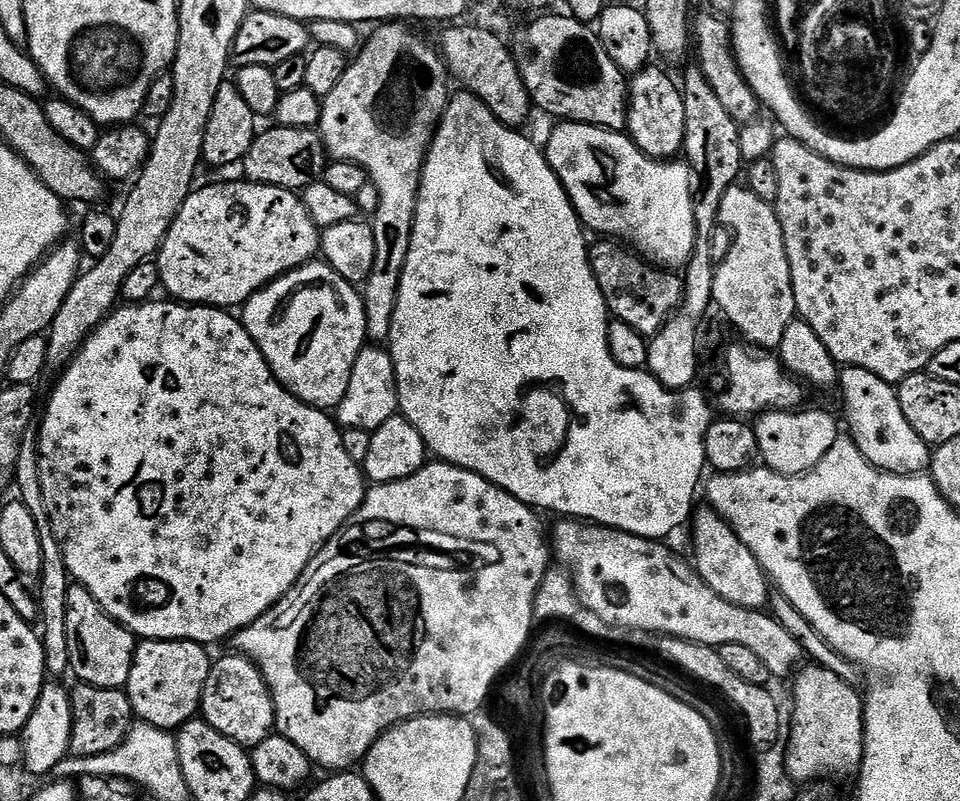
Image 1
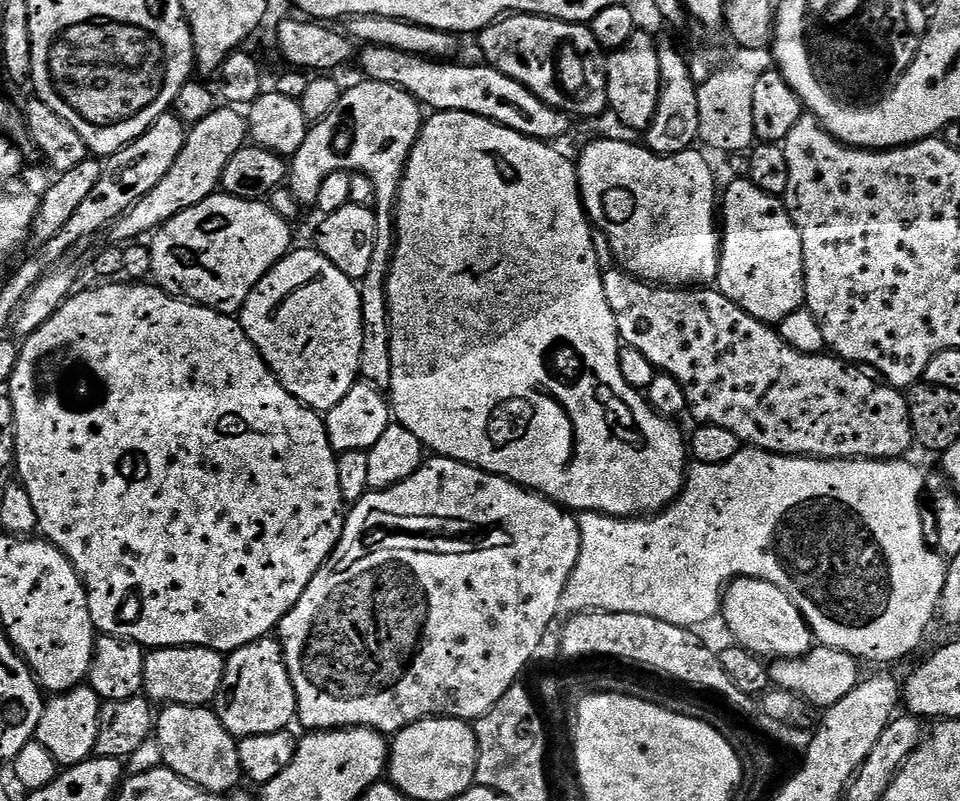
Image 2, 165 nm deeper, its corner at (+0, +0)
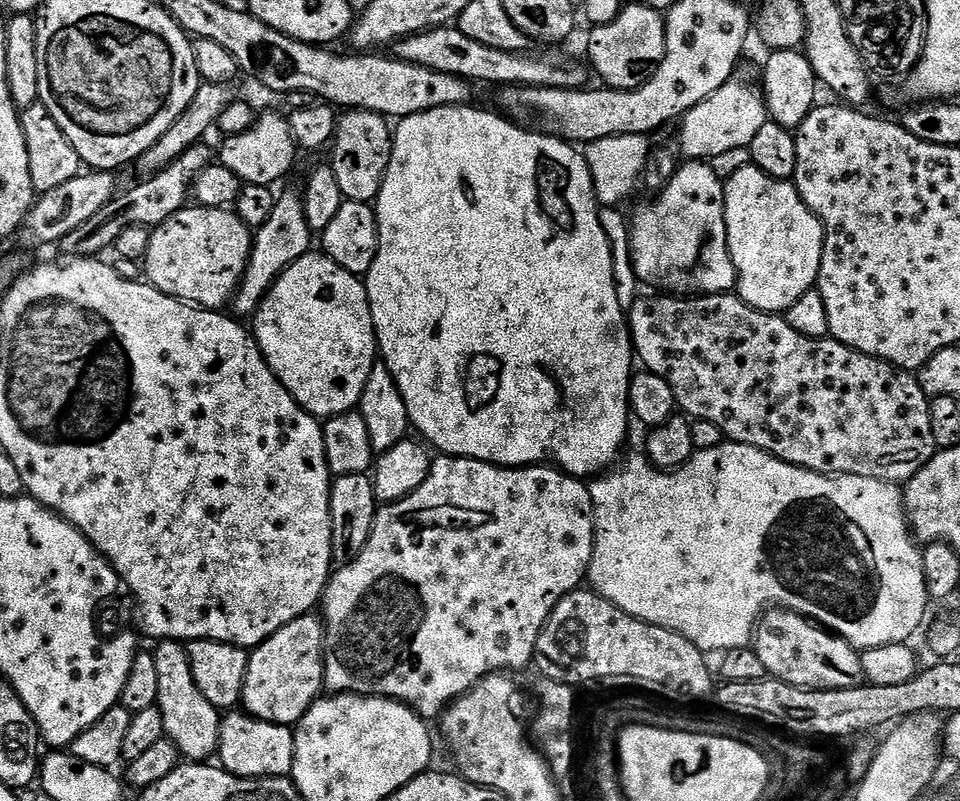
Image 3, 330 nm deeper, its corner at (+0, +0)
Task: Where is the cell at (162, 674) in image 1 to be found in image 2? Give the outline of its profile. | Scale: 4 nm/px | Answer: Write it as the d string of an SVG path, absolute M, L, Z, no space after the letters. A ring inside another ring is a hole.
M157 648L149 651L144 657L143 695L160 706L185 704L202 708L211 705L219 697L225 663L221 653L209 648Z

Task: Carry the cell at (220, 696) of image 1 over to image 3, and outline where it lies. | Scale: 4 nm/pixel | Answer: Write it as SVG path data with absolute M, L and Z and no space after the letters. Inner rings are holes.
M316 614L299 616L282 626L270 638L248 652L244 689L240 695L243 711L256 720L295 726L310 710L324 688L326 628Z

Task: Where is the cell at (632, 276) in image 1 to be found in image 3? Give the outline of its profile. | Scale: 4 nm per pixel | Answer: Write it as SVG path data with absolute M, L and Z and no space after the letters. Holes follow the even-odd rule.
M648 294L652 296L648 296L645 300L636 300L626 312L626 327L630 333L630 339L632 342L632 347L634 349L635 355L638 357L639 363L640 360L645 369L647 371L653 372L655 376L660 376L663 380L669 384L670 387L674 390L674 398L676 399L677 405L689 417L695 418L697 420L705 420L706 422L713 423L714 426L718 428L723 435L727 437L731 443L734 444L745 444L746 446L750 446L751 448L757 448L758 450L762 450L763 452L769 452L771 456L777 456L779 460L782 462L786 462L787 464L793 464L794 466L798 466L799 468L805 468L806 470L810 470L811 472L821 472L824 476L861 476L862 478L874 478L875 480L885 480L888 484L899 485L901 482L907 482L912 479L914 474L918 474L918 470L922 470L922 466L926 466L926 462L931 460L933 456L936 455L938 449L936 443L934 442L934 434L930 430L930 398L925 392L922 390L922 386L920 385L919 379L913 373L908 372L904 368L896 368L892 364L887 364L885 360L879 360L878 358L874 358L873 356L867 356L866 354L862 354L858 350L854 350L853 348L848 348L844 344L839 344L836 340L831 338L825 338L823 340L815 340L814 338L806 338L802 334L798 334L798 330L794 330L789 326L787 319L783 315L773 314L770 312L760 312L756 308L751 308L750 305L746 303L746 301L740 299L739 295L736 294L721 294L719 296L706 296L699 295L693 296L691 298L681 298L676 294Z

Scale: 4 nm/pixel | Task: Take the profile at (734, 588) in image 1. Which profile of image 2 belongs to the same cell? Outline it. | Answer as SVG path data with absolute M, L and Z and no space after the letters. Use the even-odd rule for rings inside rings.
M742 576L731 581L722 596L722 620L736 635L733 636L735 643L761 658L804 656L814 647L814 633L796 603L784 589L767 578L755 580L752 576Z

